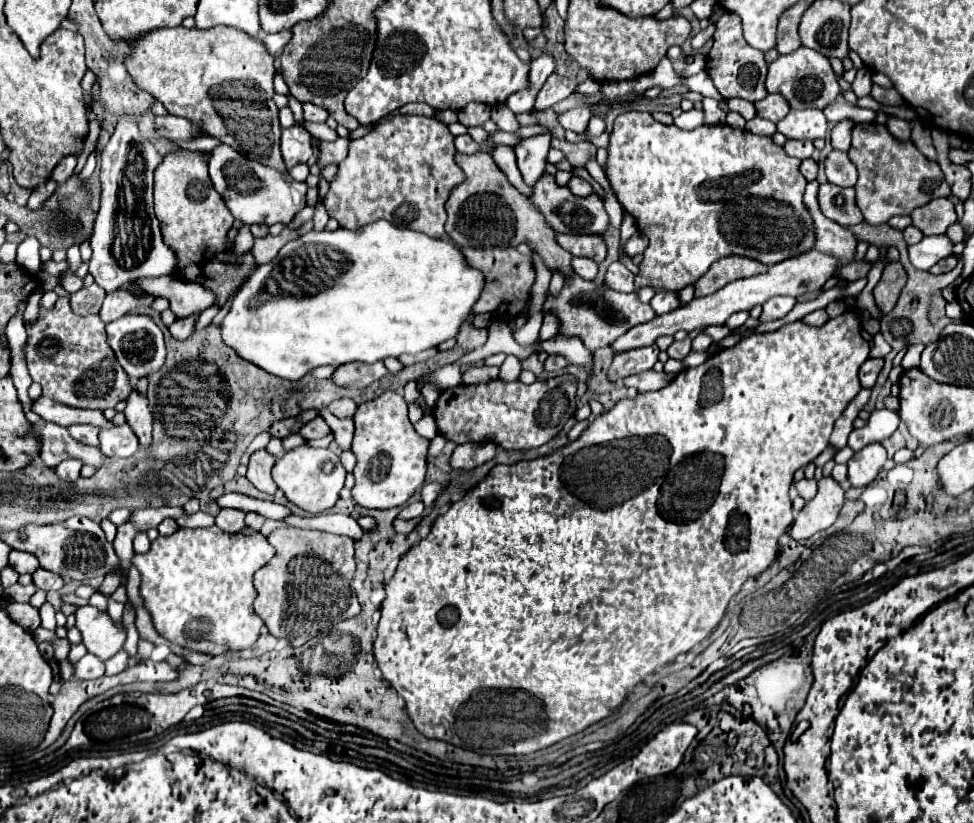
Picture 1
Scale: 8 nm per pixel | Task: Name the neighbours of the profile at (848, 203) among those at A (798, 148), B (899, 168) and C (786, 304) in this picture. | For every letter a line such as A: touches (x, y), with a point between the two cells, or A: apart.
A: apart
B: touches (857, 204)
C: apart

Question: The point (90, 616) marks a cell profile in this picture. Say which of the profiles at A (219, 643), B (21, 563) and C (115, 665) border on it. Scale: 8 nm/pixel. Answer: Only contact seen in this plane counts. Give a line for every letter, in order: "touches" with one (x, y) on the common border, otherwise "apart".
A: apart
B: apart
C: touches (112, 655)

